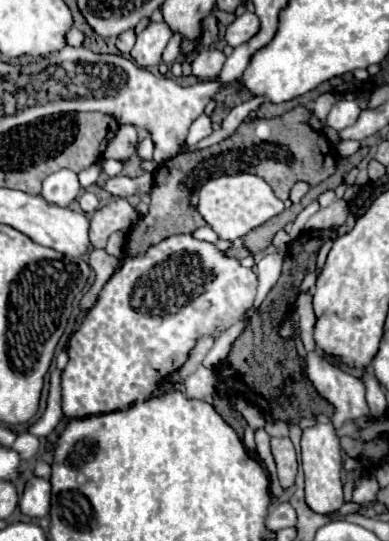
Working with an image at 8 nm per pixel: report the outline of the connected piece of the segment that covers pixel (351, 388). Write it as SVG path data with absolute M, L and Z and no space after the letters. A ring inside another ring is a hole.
M308 353L308 379L316 391L334 405L332 423L338 427L348 419L368 415L362 381L344 373L318 353Z

